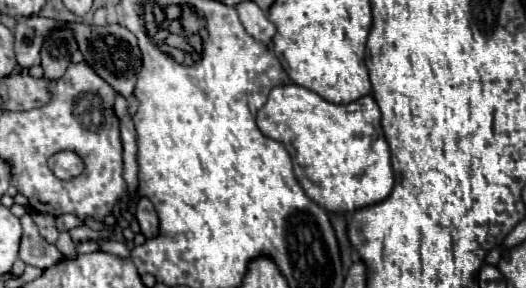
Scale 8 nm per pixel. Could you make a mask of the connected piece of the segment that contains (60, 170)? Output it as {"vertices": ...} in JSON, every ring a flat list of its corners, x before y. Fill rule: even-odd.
{"vertices":[[59,152,53,158,49,158,49,166,53,170,53,174,61,180,69,180,81,174,83,170,83,162,77,154,73,152]]}

